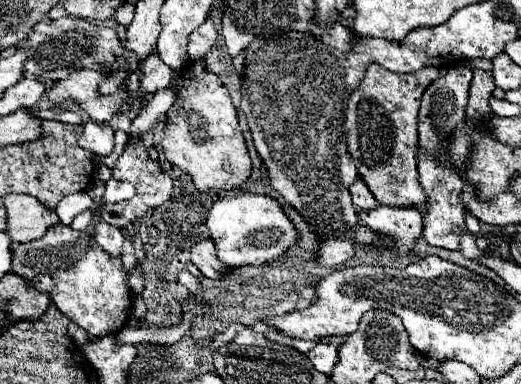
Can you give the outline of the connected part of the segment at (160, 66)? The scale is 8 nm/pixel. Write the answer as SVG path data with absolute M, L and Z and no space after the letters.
M158 53L148 55L142 65L140 65L140 93L142 95L150 95L156 93L158 89L164 89L172 83L174 79L174 71L158 57Z

